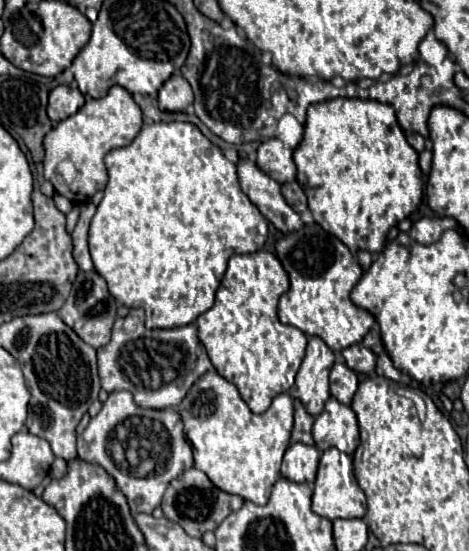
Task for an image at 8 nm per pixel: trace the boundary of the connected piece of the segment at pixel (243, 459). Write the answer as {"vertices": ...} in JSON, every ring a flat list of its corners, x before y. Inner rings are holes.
{"vertices":[[208,371,180,401,178,413,184,423,184,435,194,451,194,467,206,473,218,489,240,495,246,501,266,505,272,485,280,479,282,455,290,443,294,421,290,395,278,395,268,411,254,415,230,381,216,371]]}

